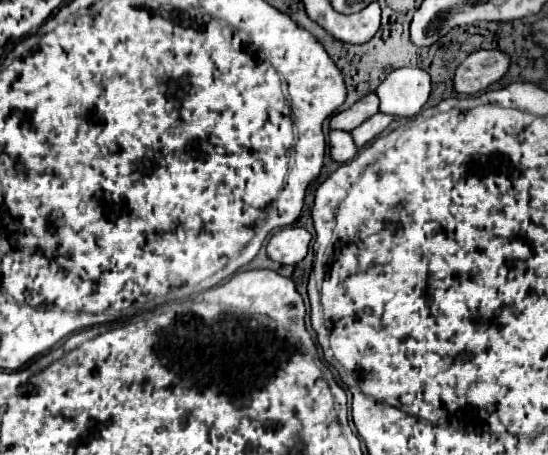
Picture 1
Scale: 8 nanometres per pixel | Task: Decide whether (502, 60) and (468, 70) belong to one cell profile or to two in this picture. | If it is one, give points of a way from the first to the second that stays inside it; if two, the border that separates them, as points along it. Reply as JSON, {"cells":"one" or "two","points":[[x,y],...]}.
{"cells":"one","points":[[485,72]]}

